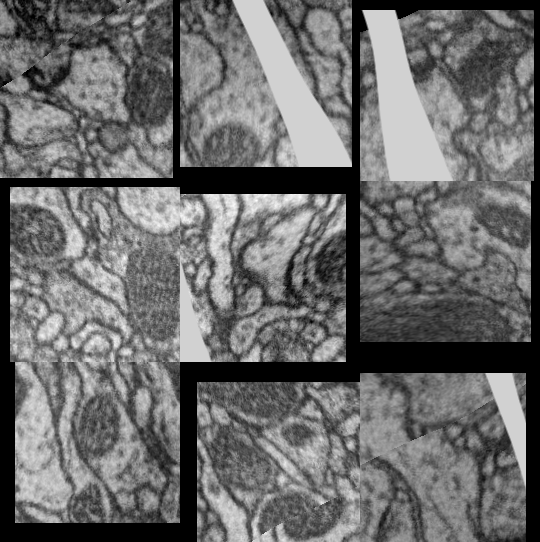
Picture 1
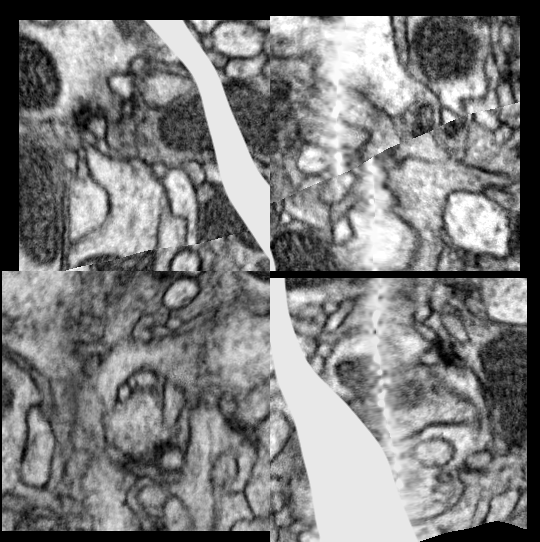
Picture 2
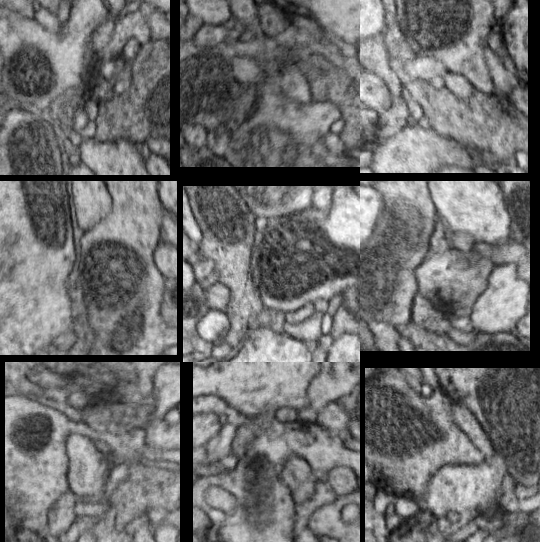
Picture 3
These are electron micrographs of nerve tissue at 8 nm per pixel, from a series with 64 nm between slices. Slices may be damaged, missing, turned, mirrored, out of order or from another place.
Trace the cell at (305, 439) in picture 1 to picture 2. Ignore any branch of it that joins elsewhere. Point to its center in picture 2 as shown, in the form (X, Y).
(335, 189)

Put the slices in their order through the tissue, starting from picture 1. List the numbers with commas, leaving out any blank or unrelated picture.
1, 2, 3

